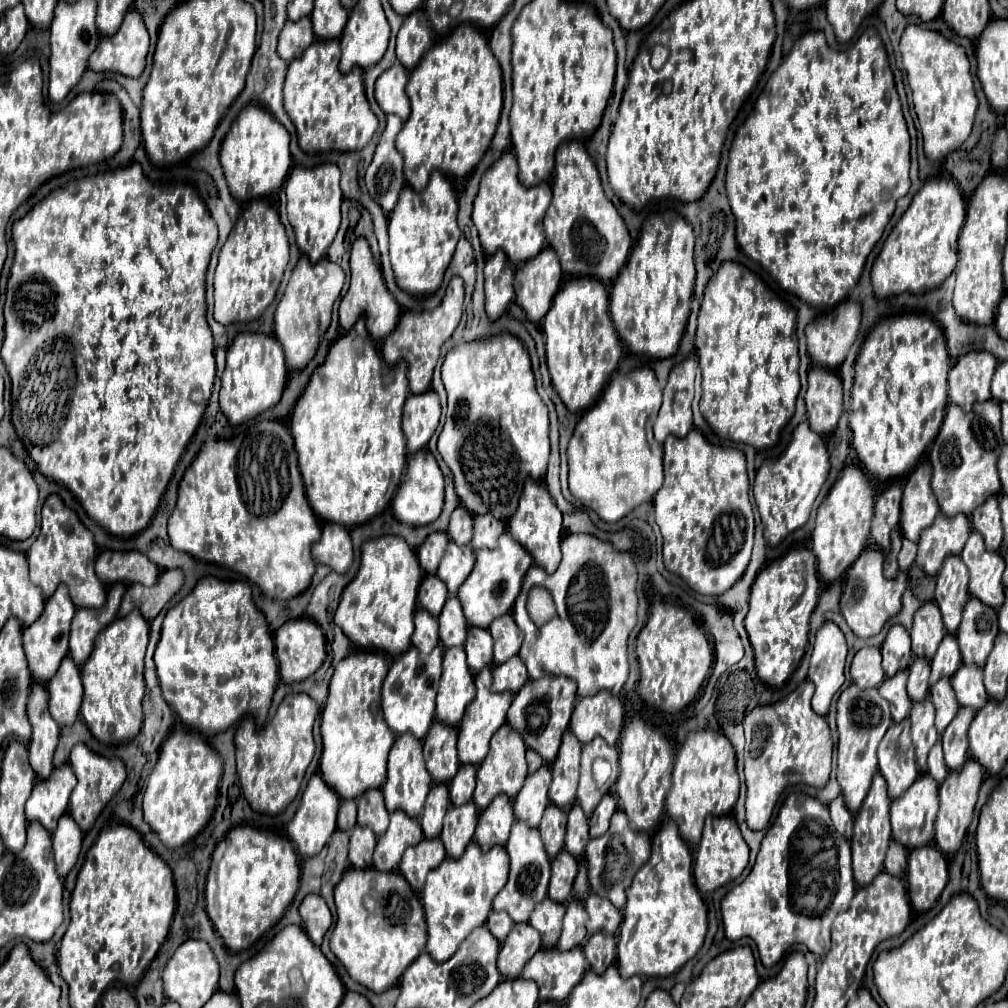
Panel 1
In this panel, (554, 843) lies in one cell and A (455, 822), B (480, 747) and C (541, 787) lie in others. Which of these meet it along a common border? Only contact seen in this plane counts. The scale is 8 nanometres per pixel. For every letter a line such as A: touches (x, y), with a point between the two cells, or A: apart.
A: apart
B: apart
C: touches (543, 814)

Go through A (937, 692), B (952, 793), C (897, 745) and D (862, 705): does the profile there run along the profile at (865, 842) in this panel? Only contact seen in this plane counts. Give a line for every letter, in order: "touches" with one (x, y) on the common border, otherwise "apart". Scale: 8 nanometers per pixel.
A: apart
B: apart
C: touches (886, 785)
D: touches (867, 793)

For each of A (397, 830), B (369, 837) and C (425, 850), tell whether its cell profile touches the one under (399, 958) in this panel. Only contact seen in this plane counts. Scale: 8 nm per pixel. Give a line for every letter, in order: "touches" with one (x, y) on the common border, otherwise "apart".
A: touches (384, 870)
B: touches (360, 869)
C: touches (407, 882)

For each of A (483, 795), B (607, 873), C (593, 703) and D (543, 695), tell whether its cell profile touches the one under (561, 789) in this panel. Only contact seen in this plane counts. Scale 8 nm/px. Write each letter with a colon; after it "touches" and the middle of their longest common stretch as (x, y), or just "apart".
A: apart
B: apart
C: touches (575, 736)
D: touches (559, 747)

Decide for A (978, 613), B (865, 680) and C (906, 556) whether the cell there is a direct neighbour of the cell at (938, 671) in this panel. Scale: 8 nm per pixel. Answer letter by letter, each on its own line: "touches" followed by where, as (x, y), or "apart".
A: touches (958, 648)
B: apart
C: apart

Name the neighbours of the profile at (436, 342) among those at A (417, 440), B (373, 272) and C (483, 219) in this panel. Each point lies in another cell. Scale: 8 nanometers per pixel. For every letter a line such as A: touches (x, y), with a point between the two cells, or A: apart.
A: touches (420, 393)
B: touches (393, 330)
C: apart

